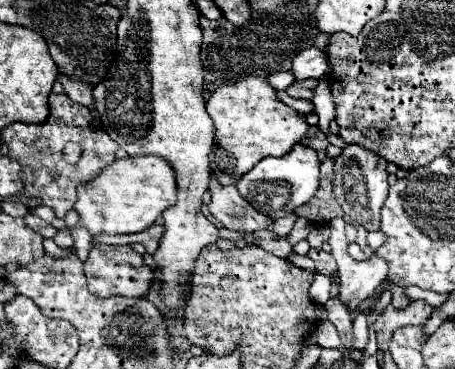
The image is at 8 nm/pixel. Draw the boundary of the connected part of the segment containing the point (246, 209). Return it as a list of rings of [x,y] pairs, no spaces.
[[[211,179],[211,215],[231,231],[259,231],[267,229],[273,221],[253,209],[237,191],[235,185],[219,185],[219,181]]]

